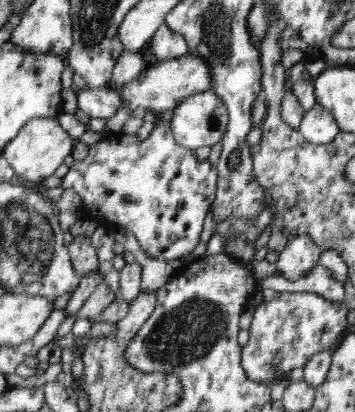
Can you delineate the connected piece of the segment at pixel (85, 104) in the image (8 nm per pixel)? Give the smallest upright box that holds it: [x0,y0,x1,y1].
[77,87,122,118]

